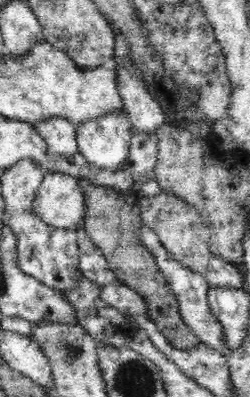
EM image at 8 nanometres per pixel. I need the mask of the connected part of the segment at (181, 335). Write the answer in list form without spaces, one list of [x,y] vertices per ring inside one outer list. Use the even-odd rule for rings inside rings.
[[[77,179],[86,202],[83,227],[86,234],[91,237],[93,245],[105,255],[110,269],[115,272],[119,282],[129,285],[129,288],[133,288],[145,299],[145,303],[149,305],[149,318],[169,339],[173,348],[188,349],[199,344],[199,337],[185,324],[180,315],[177,299],[170,291],[165,275],[158,269],[152,254],[141,245],[140,228],[143,224],[137,200],[133,206],[131,200],[129,202],[125,200],[129,194],[111,187],[95,186],[87,179]],[[125,204],[127,204],[127,210],[125,210]]]

